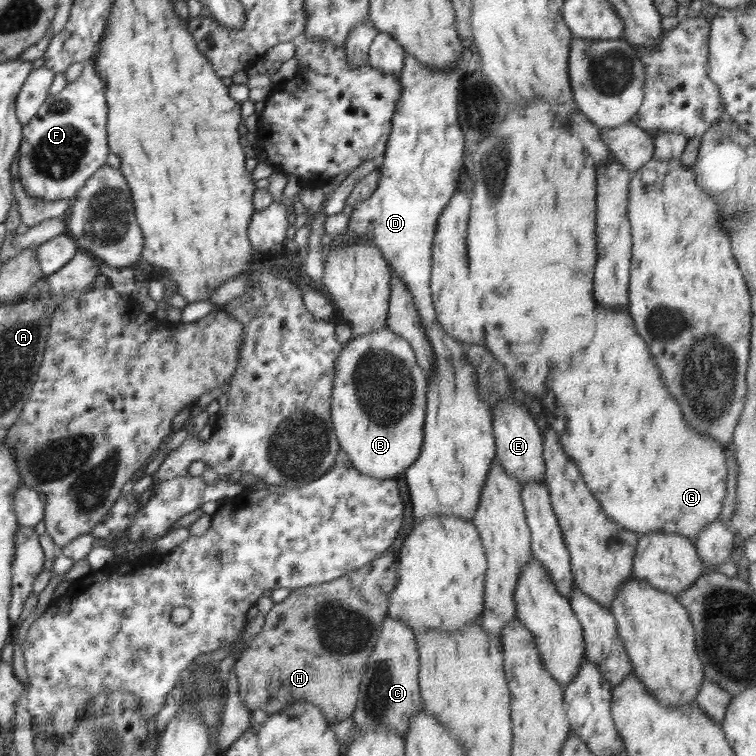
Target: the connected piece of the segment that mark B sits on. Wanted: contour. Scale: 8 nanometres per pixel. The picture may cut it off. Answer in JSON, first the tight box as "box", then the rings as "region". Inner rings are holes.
{"box":[331,326,427,479],"region":[[[386,326],[363,336],[353,336],[341,348],[333,370],[331,414],[340,448],[348,454],[351,465],[361,474],[373,478],[395,479],[416,461],[424,441],[427,375],[417,364],[413,348],[404,337]]]}

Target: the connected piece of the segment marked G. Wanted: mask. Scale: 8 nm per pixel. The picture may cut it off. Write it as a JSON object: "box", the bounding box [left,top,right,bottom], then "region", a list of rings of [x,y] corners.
{"box":[546,306,728,538],"region":[[[596,306],[594,314],[596,314],[594,316],[596,318],[596,334],[594,334],[590,346],[584,350],[582,362],[576,368],[572,368],[572,372],[560,372],[556,368],[548,376],[548,384],[546,386],[550,388],[550,380],[554,378],[553,391],[554,400],[556,400],[554,402],[554,420],[552,420],[550,426],[560,436],[558,441],[562,442],[562,449],[564,449],[566,455],[579,467],[582,481],[586,483],[586,487],[589,488],[590,493],[600,501],[604,513],[614,522],[618,523],[619,526],[634,531],[638,536],[642,535],[642,533],[660,531],[678,533],[678,535],[696,538],[700,531],[704,531],[706,525],[718,521],[718,517],[722,511],[722,503],[726,494],[726,480],[728,478],[728,466],[725,454],[727,447],[720,444],[718,440],[712,440],[712,438],[708,438],[704,434],[698,434],[692,428],[688,428],[688,424],[684,422],[684,416],[680,412],[678,402],[670,396],[670,392],[666,390],[666,386],[664,386],[664,382],[660,378],[660,372],[658,372],[658,368],[654,364],[654,360],[652,360],[652,354],[650,354],[646,342],[638,336],[637,328],[628,309],[624,307],[620,308],[620,310],[608,310],[608,308],[602,308],[602,306]]]}

